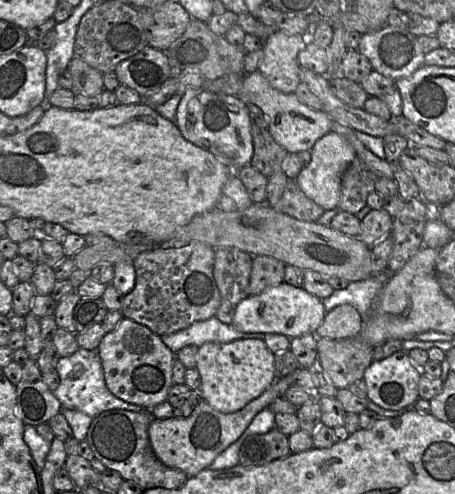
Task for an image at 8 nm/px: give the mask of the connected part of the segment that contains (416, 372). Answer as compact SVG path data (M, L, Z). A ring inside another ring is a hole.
M404 351L373 361L363 377L367 386L367 399L386 410L412 409L419 399L421 375L421 369Z

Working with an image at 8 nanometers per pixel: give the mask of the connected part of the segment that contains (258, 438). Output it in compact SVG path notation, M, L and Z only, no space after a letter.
M276 427L264 434L248 436L239 450L239 464L245 467L262 466L290 453L288 436Z

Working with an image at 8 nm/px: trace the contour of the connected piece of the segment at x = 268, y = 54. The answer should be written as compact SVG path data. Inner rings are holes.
M274 29L266 39L263 47L264 58L258 67L258 71L264 75L273 88L285 94L295 93L301 82L298 54L304 49L307 42L308 38L304 35L286 34L279 29Z

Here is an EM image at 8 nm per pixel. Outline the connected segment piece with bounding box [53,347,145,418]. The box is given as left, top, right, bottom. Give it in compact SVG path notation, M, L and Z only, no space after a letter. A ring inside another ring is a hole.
M80 347L74 354L66 357L60 357L57 361L55 369L57 370L60 377L60 384L53 393L61 402L63 408L81 411L92 418L108 410L123 409L140 412L145 409L140 405L129 403L116 397L108 389L105 382L101 359L95 350L88 350Z

